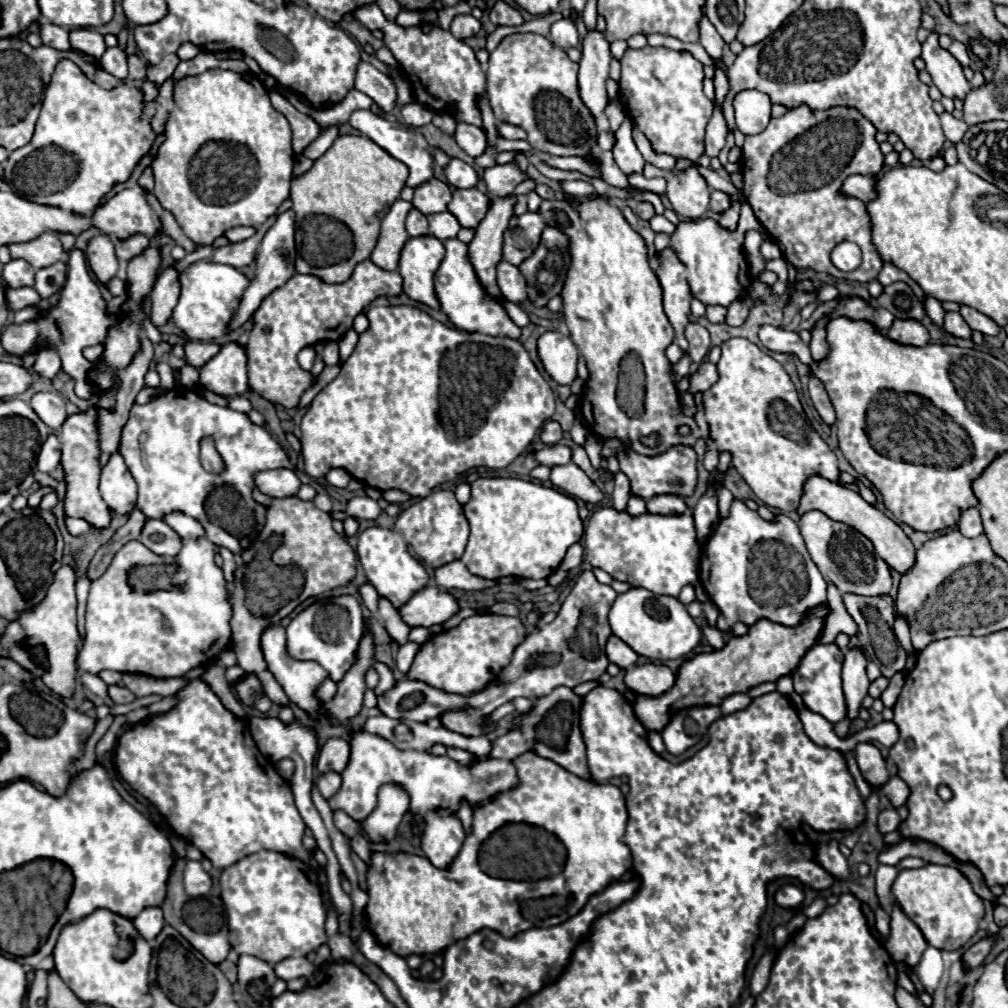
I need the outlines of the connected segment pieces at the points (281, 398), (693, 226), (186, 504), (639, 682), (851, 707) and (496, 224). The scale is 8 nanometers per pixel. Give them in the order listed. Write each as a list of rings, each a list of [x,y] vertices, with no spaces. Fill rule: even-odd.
[[[370,260],[360,262],[350,280],[342,284],[326,284],[316,276],[294,274],[282,288],[266,296],[254,312],[254,328],[246,348],[250,388],[274,404],[296,408],[304,390],[314,384],[312,374],[300,368],[296,360],[298,352],[322,340],[340,340],[346,330],[352,328],[356,314],[382,294],[398,296],[402,290],[400,286],[402,280],[398,272],[386,272]]]
[[[744,204],[740,210],[740,220],[736,230],[728,230],[720,226],[718,220],[714,218],[678,222],[670,246],[676,250],[678,258],[688,268],[688,284],[692,288],[694,298],[698,298],[702,304],[730,306],[734,300],[748,294],[752,286],[750,268],[744,256],[744,236],[748,230],[762,230],[758,218],[754,216],[748,204]]]
[[[176,386],[152,398],[148,404],[134,402],[128,422],[122,428],[118,450],[138,482],[136,508],[146,518],[164,518],[170,512],[192,516],[204,526],[210,542],[228,548],[232,554],[242,554],[250,548],[250,540],[254,540],[266,524],[266,506],[252,498],[256,472],[290,466],[284,448],[262,426],[252,424],[242,412],[206,402],[184,386]],[[202,436],[214,436],[216,450],[224,460],[222,474],[212,474],[202,468]],[[218,486],[228,486],[226,496],[208,500]]]
[[[664,664],[630,666],[624,674],[624,684],[638,696],[660,696],[676,682],[676,674]]]
[[[858,646],[844,654],[842,680],[844,680],[844,696],[846,696],[848,718],[856,720],[858,710],[862,706],[862,700],[868,694],[868,686],[870,686],[870,680],[866,676],[866,658],[864,658],[864,654]]]
[[[490,196],[490,206],[484,216],[484,220],[478,224],[476,234],[470,248],[470,260],[472,266],[484,284],[486,292],[492,298],[502,298],[498,286],[496,286],[496,266],[502,260],[502,234],[508,228],[510,218],[514,216],[514,202],[516,196]]]

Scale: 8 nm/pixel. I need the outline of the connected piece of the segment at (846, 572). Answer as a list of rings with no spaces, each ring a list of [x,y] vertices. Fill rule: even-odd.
[[[806,512],[800,518],[800,532],[822,576],[832,580],[842,594],[852,592],[862,596],[884,596],[890,592],[892,588],[890,568],[880,556],[874,554],[874,546],[864,534],[856,532],[854,528],[842,522],[830,520],[822,512]]]

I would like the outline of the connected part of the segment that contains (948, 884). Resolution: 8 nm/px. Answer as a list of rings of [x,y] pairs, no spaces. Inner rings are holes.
[[[926,864],[918,870],[900,870],[892,884],[892,894],[896,904],[900,904],[906,916],[922,930],[926,942],[938,950],[958,950],[964,946],[984,918],[982,898],[972,890],[970,880],[954,866]]]

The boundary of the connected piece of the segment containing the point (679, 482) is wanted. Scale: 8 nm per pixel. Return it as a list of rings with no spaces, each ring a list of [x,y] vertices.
[[[674,446],[668,452],[648,458],[640,456],[632,450],[620,450],[620,470],[628,476],[630,480],[630,494],[638,496],[642,500],[648,500],[650,496],[660,496],[660,494],[676,494],[682,498],[692,496],[696,482],[698,482],[698,470],[696,470],[696,452],[690,446]]]

